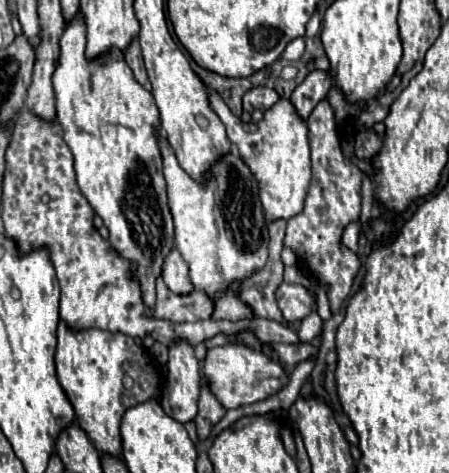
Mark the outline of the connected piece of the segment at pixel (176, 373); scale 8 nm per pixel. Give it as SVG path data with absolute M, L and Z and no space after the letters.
M174 340L168 348L168 380L162 390L160 402L166 414L170 414L178 422L194 420L198 412L198 396L200 396L200 360L194 356L194 346L186 340Z

